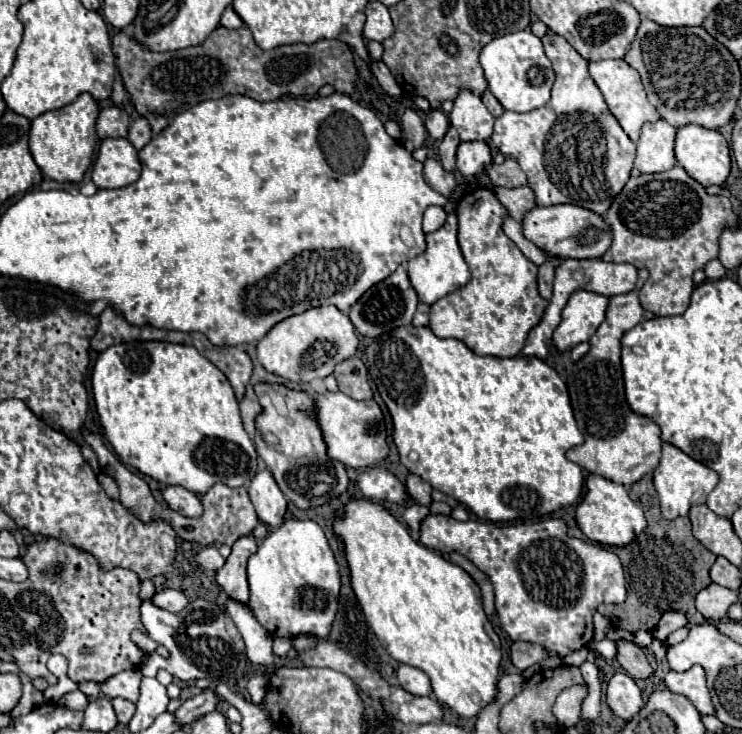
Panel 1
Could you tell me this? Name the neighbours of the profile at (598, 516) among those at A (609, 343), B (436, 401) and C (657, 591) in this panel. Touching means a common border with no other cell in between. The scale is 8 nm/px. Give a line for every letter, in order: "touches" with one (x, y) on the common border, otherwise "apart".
A: touches (608, 479)
B: touches (583, 492)
C: touches (644, 516)

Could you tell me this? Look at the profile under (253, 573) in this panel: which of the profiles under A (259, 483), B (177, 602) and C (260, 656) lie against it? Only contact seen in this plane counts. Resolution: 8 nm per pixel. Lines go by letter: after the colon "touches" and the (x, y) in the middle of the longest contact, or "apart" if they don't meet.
A: touches (279, 524)
B: apart
C: touches (259, 622)

